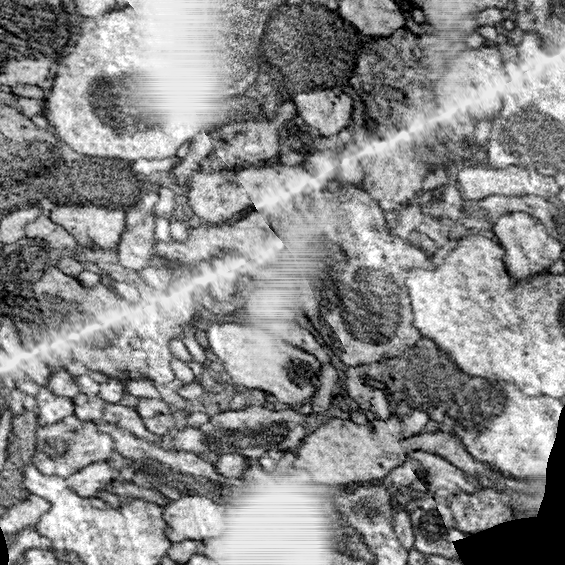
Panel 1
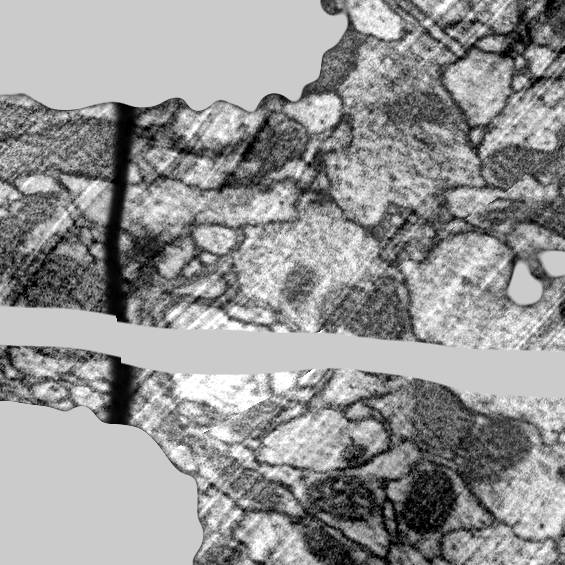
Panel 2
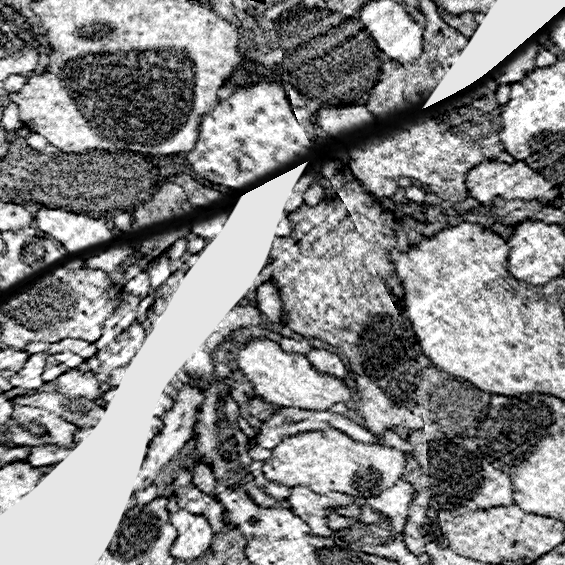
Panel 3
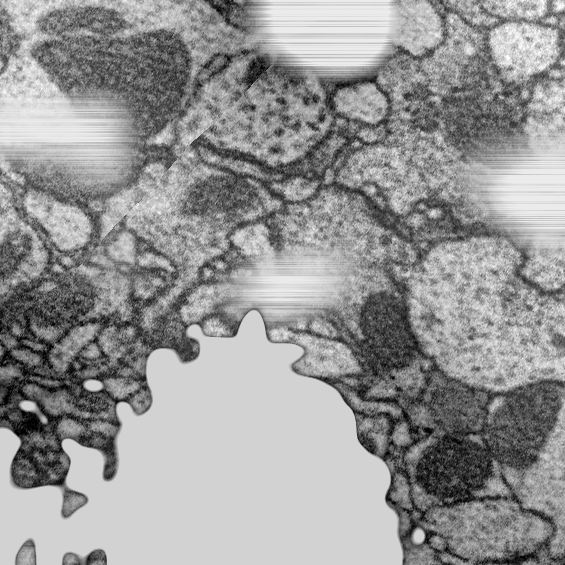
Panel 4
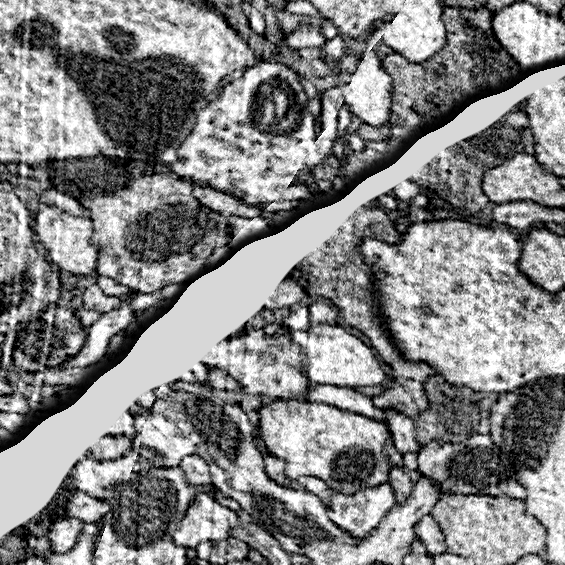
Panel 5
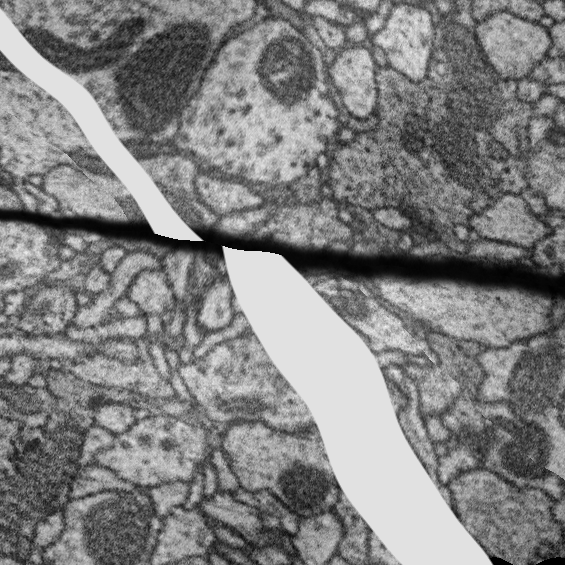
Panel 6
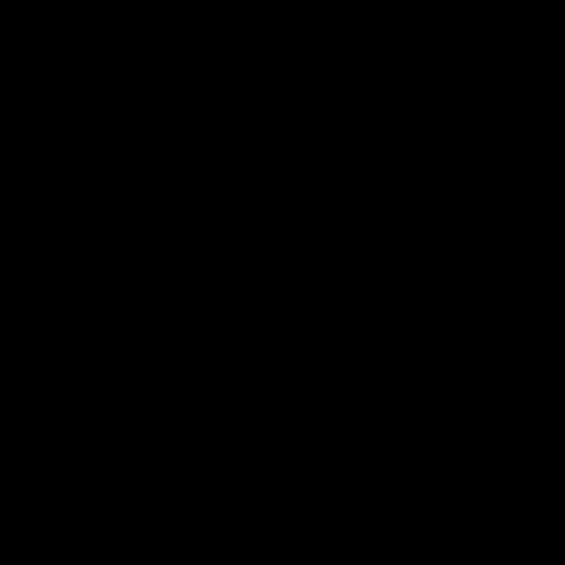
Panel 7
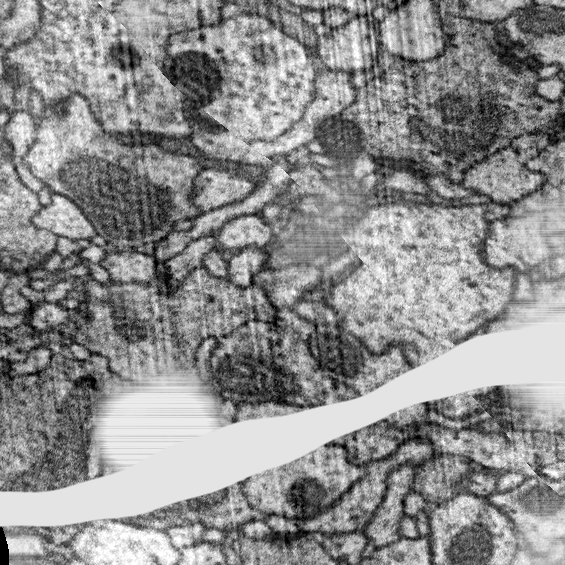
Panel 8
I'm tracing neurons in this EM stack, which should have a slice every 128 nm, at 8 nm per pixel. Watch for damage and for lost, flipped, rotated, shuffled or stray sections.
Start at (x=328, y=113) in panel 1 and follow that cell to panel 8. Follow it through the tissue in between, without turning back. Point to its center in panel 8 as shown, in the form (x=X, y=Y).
(x=355, y=48)

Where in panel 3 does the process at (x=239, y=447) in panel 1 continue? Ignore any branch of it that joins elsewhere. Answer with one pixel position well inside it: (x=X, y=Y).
(x=290, y=421)

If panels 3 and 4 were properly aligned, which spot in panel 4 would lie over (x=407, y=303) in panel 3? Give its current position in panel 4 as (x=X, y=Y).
(x=417, y=312)

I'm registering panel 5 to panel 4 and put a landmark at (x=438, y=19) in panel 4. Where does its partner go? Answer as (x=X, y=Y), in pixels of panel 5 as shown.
(x=436, y=16)

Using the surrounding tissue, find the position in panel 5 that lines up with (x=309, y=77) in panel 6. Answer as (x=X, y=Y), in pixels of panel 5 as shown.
(x=299, y=118)

